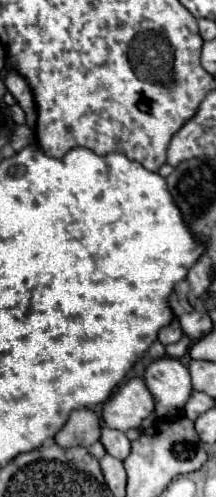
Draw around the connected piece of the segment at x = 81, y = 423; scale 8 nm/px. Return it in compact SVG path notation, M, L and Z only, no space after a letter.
M83 408L83 410L75 410L71 412L67 424L57 432L55 436L55 442L63 448L69 448L69 446L91 446L99 440L101 436L101 420L99 416L89 410L89 408Z

